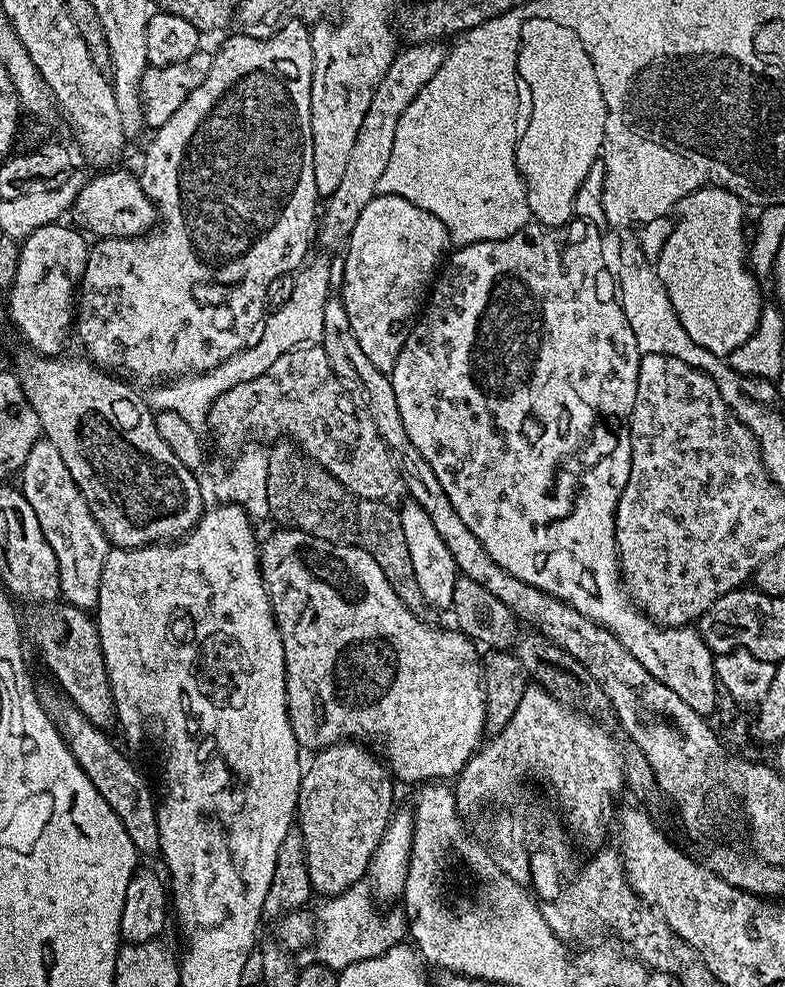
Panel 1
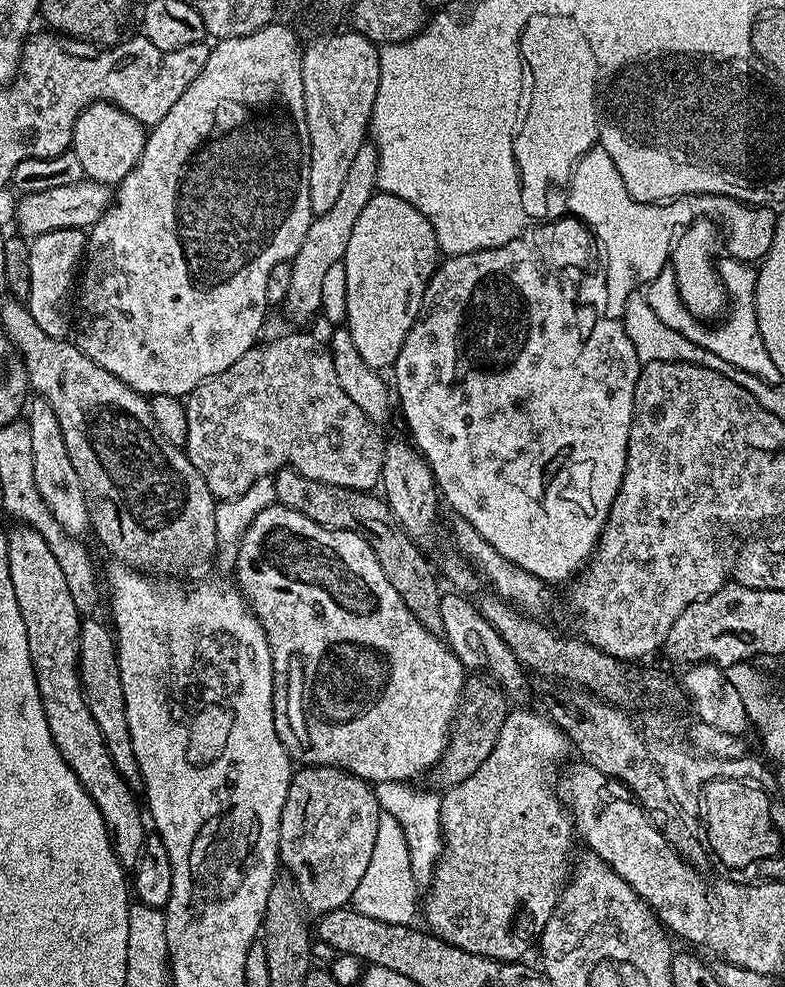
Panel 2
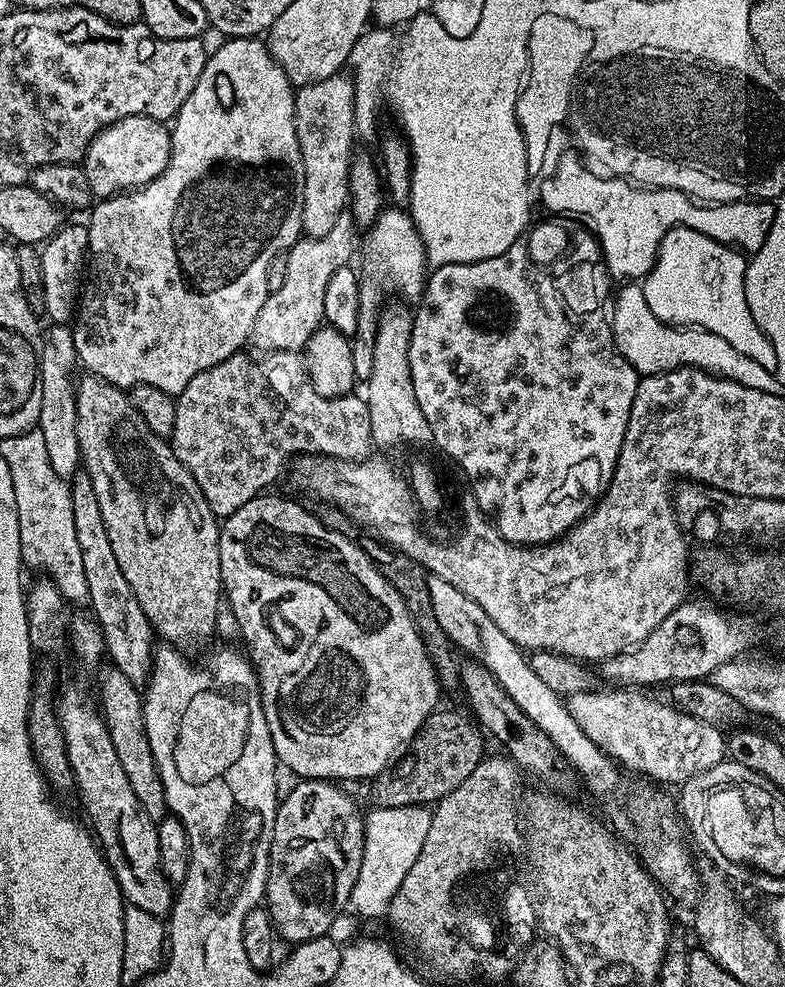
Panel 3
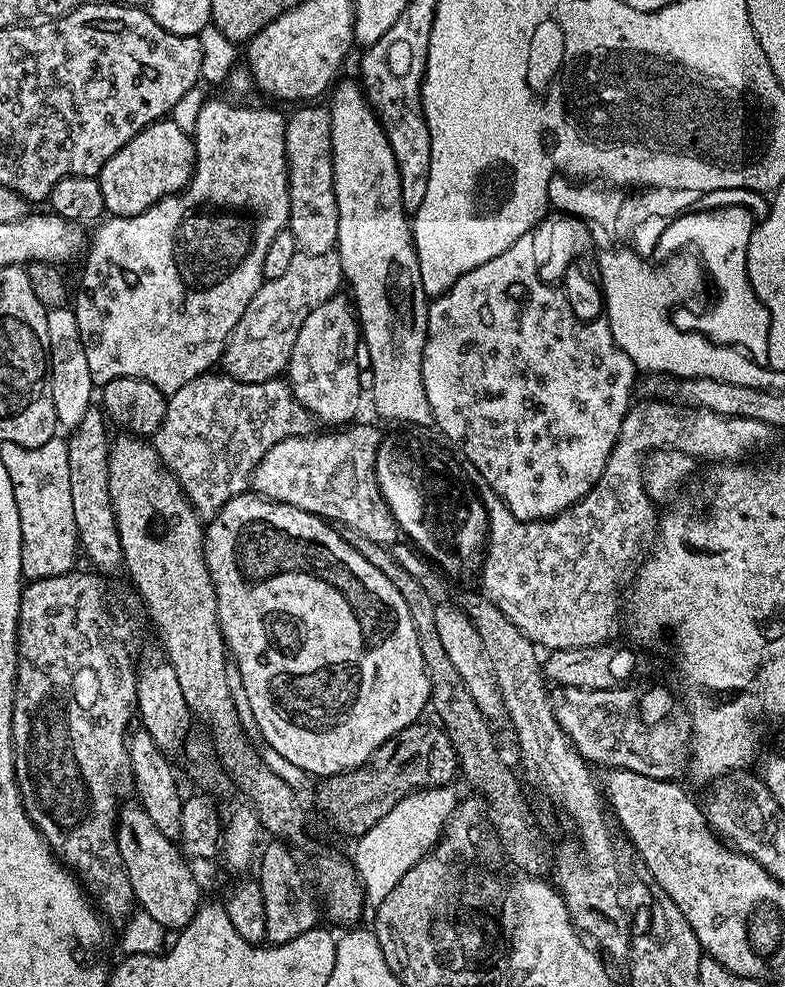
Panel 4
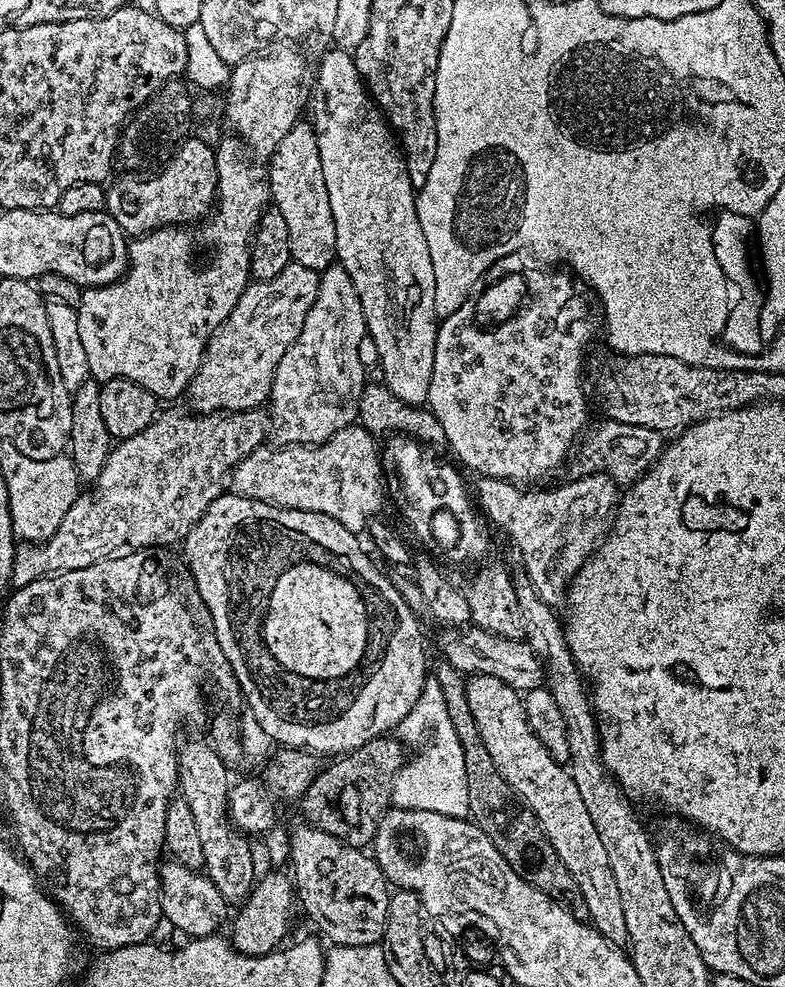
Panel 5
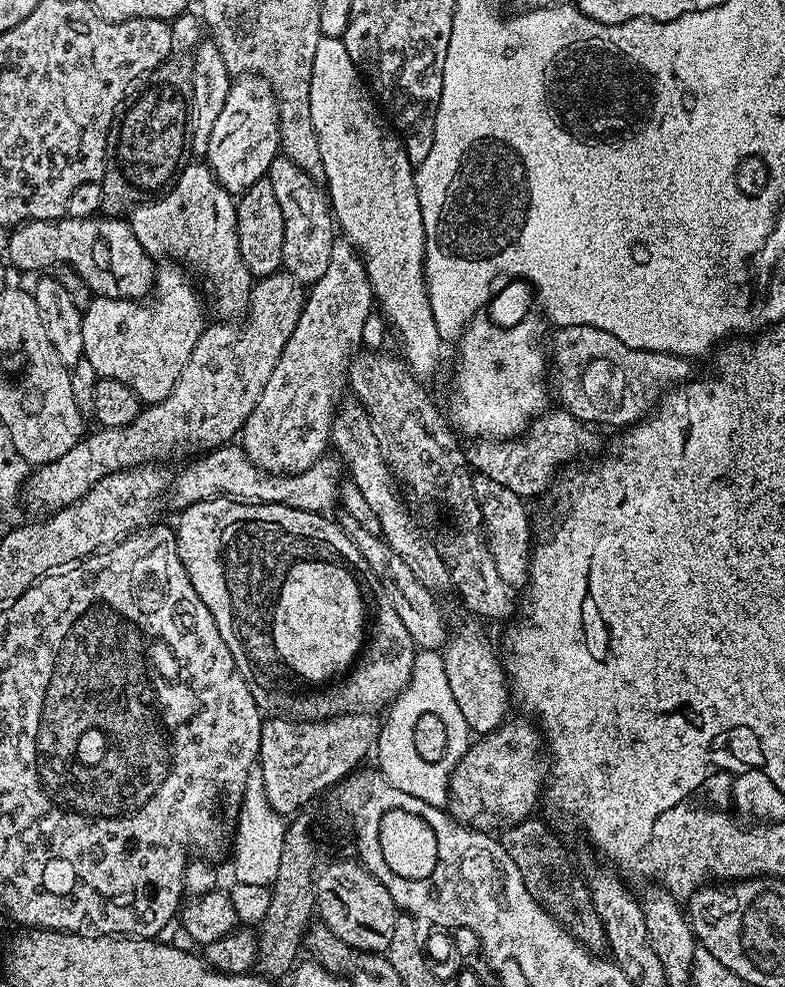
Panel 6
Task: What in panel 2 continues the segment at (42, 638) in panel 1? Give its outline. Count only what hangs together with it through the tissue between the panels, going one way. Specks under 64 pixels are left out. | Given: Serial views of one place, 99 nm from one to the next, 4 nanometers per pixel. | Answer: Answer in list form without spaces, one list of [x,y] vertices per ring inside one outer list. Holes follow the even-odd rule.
[[[88,618],[80,625],[80,685],[86,698],[86,706],[90,706],[90,714],[94,714],[94,722],[98,722],[98,730],[102,730],[102,738],[106,750],[110,750],[110,758],[123,780],[128,781],[128,787],[136,790],[141,787],[138,762],[134,758],[134,746],[130,742],[130,726],[126,722],[126,698],[122,698],[122,678],[118,670],[116,657],[116,641],[114,632],[107,623],[99,618]]]

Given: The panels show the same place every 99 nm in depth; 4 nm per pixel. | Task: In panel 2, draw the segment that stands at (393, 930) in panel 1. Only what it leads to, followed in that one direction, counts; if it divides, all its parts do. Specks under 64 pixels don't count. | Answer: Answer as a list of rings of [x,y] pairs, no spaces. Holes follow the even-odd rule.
[[[381,813],[377,837],[374,840],[373,857],[366,866],[366,872],[352,895],[351,907],[358,913],[394,925],[411,925],[418,914],[418,885],[410,868],[409,846],[405,832],[393,815]]]

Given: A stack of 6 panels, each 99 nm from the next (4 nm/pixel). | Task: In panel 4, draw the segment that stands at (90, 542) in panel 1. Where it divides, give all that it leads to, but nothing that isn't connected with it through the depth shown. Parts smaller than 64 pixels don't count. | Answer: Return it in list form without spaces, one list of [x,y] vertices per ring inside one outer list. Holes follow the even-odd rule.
[[[71,307],[49,308],[46,331],[50,337],[48,375],[52,382],[56,423],[61,429],[73,430],[79,426],[88,408],[94,404],[94,385],[90,378],[90,366],[86,363],[86,346],[82,346],[82,334],[78,334],[78,318],[75,311]]]

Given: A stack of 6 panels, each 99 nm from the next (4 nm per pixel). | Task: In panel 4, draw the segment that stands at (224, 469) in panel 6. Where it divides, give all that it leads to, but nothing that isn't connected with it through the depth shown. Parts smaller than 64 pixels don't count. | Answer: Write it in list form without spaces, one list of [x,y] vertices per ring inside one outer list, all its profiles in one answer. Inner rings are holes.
[[[353,423],[343,430],[331,431],[334,433],[330,436],[319,436],[319,434],[295,436],[270,446],[270,450],[266,450],[262,462],[258,462],[258,466],[254,470],[250,485],[251,491],[266,500],[294,506],[298,510],[306,510],[340,528],[358,530],[358,534],[366,534],[366,538],[370,538],[370,542],[378,542],[385,546],[397,543],[396,519],[393,518],[392,511],[388,508],[388,503],[385,502],[384,496],[380,492],[376,477],[376,455],[382,439],[382,432],[379,432],[372,424],[360,423]]]

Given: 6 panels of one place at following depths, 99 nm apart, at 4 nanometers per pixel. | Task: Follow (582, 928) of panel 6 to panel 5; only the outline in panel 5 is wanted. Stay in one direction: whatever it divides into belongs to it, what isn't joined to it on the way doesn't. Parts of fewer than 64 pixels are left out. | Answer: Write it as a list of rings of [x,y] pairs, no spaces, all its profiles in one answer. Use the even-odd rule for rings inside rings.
[[[440,658],[437,661],[437,664],[434,664],[434,677],[442,688],[447,713],[450,714],[455,733],[461,739],[463,757],[466,762],[466,774],[469,782],[469,817],[472,823],[477,824],[488,835],[490,842],[494,842],[494,846],[498,846],[502,858],[506,858],[506,862],[510,862],[510,866],[523,880],[530,882],[538,890],[542,890],[542,894],[546,894],[551,900],[560,901],[579,920],[587,921],[588,911],[586,910],[586,902],[578,890],[578,882],[574,882],[574,874],[570,874],[570,870],[566,870],[566,865],[562,862],[562,858],[558,858],[558,854],[554,851],[554,846],[550,846],[550,838],[546,838],[546,834],[542,830],[534,810],[530,810],[527,804],[513,792],[509,784],[502,778],[502,774],[498,774],[498,770],[494,766],[494,758],[490,758],[486,746],[482,746],[482,734],[478,734],[478,726],[475,725],[474,716],[470,714],[469,703],[466,702],[465,673],[458,671],[448,660]]]

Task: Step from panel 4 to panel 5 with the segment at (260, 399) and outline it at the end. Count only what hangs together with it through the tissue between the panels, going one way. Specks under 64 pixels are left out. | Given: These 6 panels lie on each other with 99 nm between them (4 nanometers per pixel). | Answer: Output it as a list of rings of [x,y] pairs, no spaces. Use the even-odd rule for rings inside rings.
[[[251,408],[245,412],[209,412],[207,414],[193,414],[188,410],[185,410],[185,412],[161,411],[156,419],[152,421],[152,424],[146,426],[146,430],[142,430],[142,434],[134,434],[134,438],[121,440],[113,447],[112,453],[106,458],[106,466],[102,466],[102,474],[98,474],[98,478],[94,481],[93,488],[96,489],[88,493],[85,491],[77,497],[73,505],[70,506],[70,510],[67,510],[61,525],[58,526],[58,530],[54,531],[49,540],[44,543],[21,543],[17,547],[14,562],[12,563],[11,587],[18,589],[30,582],[40,580],[44,576],[54,576],[70,570],[82,570],[82,566],[94,566],[94,562],[109,560],[111,556],[118,556],[133,550],[148,550],[153,547],[151,544],[179,545],[190,534],[192,527],[200,521],[202,514],[206,514],[210,502],[214,502],[220,496],[225,495],[226,485],[229,483],[232,473],[236,471],[238,462],[242,462],[242,458],[246,458],[246,454],[250,454],[255,448],[261,447],[265,443],[269,432],[269,413],[260,408]]]

